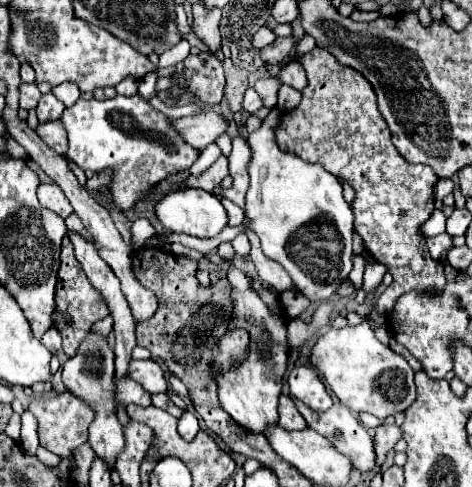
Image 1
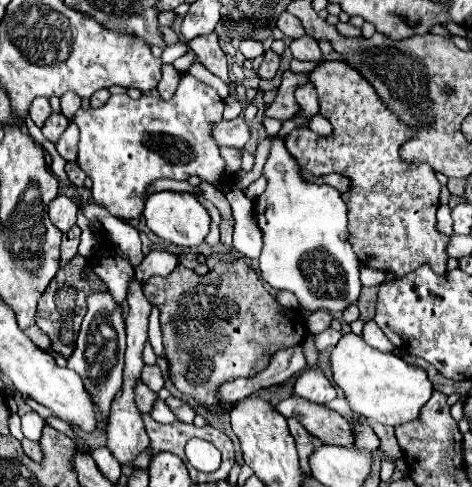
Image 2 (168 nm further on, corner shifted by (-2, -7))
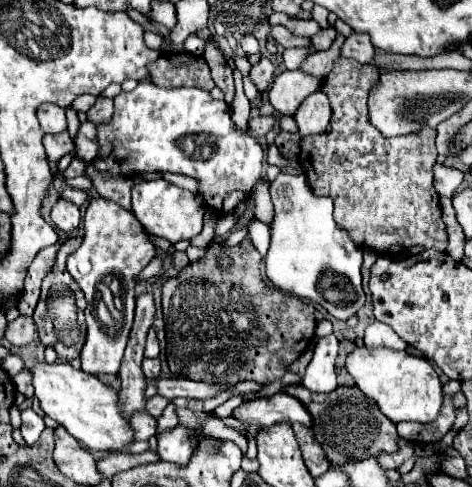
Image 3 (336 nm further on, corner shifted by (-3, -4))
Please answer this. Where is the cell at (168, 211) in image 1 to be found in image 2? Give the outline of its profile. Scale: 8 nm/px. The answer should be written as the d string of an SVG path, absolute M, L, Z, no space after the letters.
M155 192L147 196L145 208L143 208L143 216L145 216L145 224L147 228L159 236L165 242L183 246L183 248L191 248L191 246L199 246L205 236L209 234L209 224L211 218L207 214L207 210L201 206L201 202L189 194L189 192Z

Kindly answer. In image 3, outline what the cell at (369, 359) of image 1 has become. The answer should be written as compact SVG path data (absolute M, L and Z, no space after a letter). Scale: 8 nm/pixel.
M354 345L346 355L346 371L354 379L354 385L392 421L418 421L432 423L438 417L442 405L442 383L434 367L424 357L408 355L406 351L392 351L386 347L368 349L366 345Z

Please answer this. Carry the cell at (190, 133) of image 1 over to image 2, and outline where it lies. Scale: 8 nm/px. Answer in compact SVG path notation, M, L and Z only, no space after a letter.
M243 116L215 124L215 140L219 146L243 148L247 144L249 136L251 136L251 130L249 130L249 124L245 122Z

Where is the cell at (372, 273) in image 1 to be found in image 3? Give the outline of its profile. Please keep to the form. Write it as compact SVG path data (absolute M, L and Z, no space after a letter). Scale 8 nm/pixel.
M374 321L372 325L366 327L364 345L366 347L390 347L396 351L404 351L408 347L396 333L392 333L392 329L388 325L378 323L378 321Z

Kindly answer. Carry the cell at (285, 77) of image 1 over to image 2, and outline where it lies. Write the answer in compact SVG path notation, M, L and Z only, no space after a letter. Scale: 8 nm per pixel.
M313 84L299 86L297 92L295 92L295 98L297 98L301 110L299 110L297 116L293 116L293 118L289 118L289 120L283 122L283 128L281 128L279 134L277 134L281 140L285 140L287 134L293 132L295 128L307 126L309 120L311 120L315 114L319 114L319 98L317 98L317 92L315 92L315 86L313 86Z

